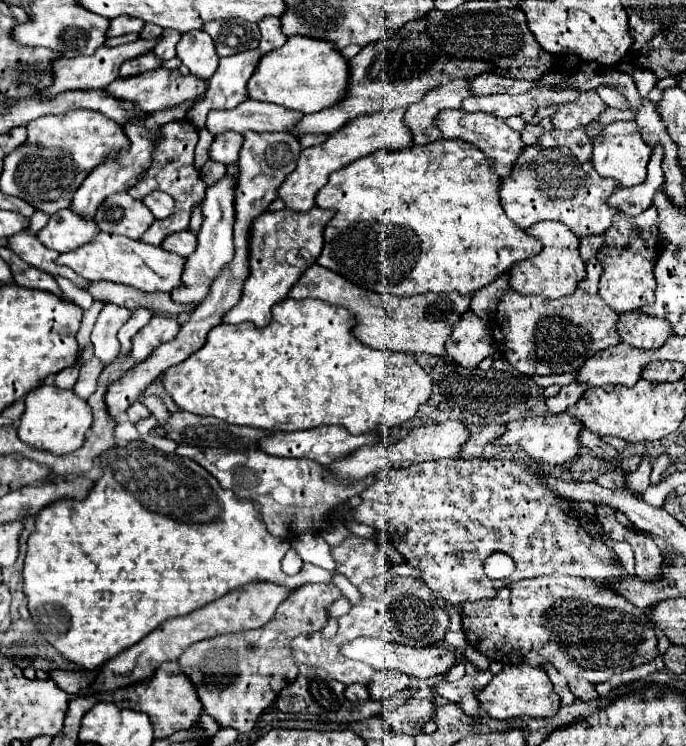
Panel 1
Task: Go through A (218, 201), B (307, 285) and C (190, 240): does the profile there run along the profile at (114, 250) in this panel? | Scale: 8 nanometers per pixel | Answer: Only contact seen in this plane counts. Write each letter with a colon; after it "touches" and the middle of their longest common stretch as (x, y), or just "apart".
A: touches (181, 276)
B: apart
C: touches (173, 251)

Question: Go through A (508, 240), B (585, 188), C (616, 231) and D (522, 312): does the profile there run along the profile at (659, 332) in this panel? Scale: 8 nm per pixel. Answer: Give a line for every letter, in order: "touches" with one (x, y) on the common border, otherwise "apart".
A: apart
B: apart
C: touches (632, 310)
D: touches (617, 328)

